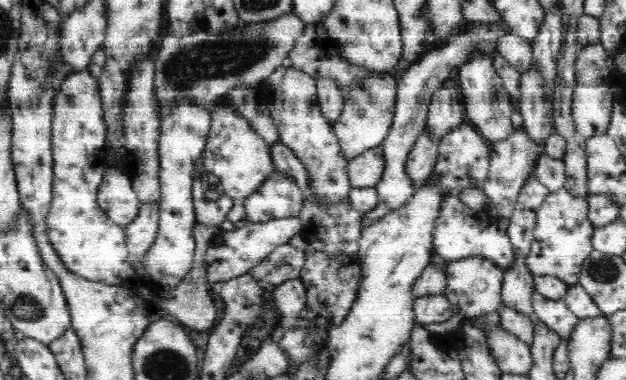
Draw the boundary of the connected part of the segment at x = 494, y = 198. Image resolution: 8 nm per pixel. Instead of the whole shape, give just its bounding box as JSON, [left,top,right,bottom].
[483,127,544,232]

